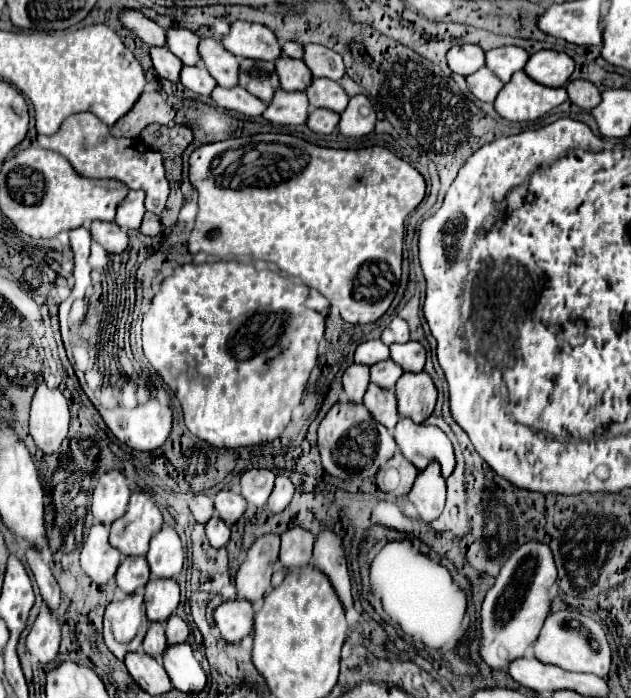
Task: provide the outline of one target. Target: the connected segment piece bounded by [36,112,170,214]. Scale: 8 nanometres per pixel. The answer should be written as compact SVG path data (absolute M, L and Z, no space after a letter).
M84 112L84 114L68 116L62 122L62 126L58 128L58 132L52 136L38 134L36 142L40 148L62 154L82 178L118 180L118 182L126 184L130 190L144 190L146 192L146 200L144 200L146 210L150 210L154 214L160 214L164 210L170 188L168 188L168 180L164 176L162 156L160 156L160 152L146 148L142 140L114 138L104 122L100 122L100 120L96 120L96 116Z

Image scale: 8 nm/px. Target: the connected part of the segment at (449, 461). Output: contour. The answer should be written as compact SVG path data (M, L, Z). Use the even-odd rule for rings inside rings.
M400 420L394 428L394 438L400 452L418 470L424 470L430 462L440 464L440 474L448 478L456 468L456 456L448 436L430 424L414 424L412 420Z

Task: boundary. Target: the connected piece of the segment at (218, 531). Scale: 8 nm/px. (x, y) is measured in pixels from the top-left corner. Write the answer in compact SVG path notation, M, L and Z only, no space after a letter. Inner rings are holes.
M214 516L206 522L206 536L214 548L222 548L230 540L230 528L224 524L224 520Z

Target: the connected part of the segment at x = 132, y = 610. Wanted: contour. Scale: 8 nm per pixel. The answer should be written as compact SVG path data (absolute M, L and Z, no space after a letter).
M136 592L136 596L108 604L104 614L104 642L118 660L124 662L128 652L142 648L142 640L148 632L146 628L148 618L140 592Z

